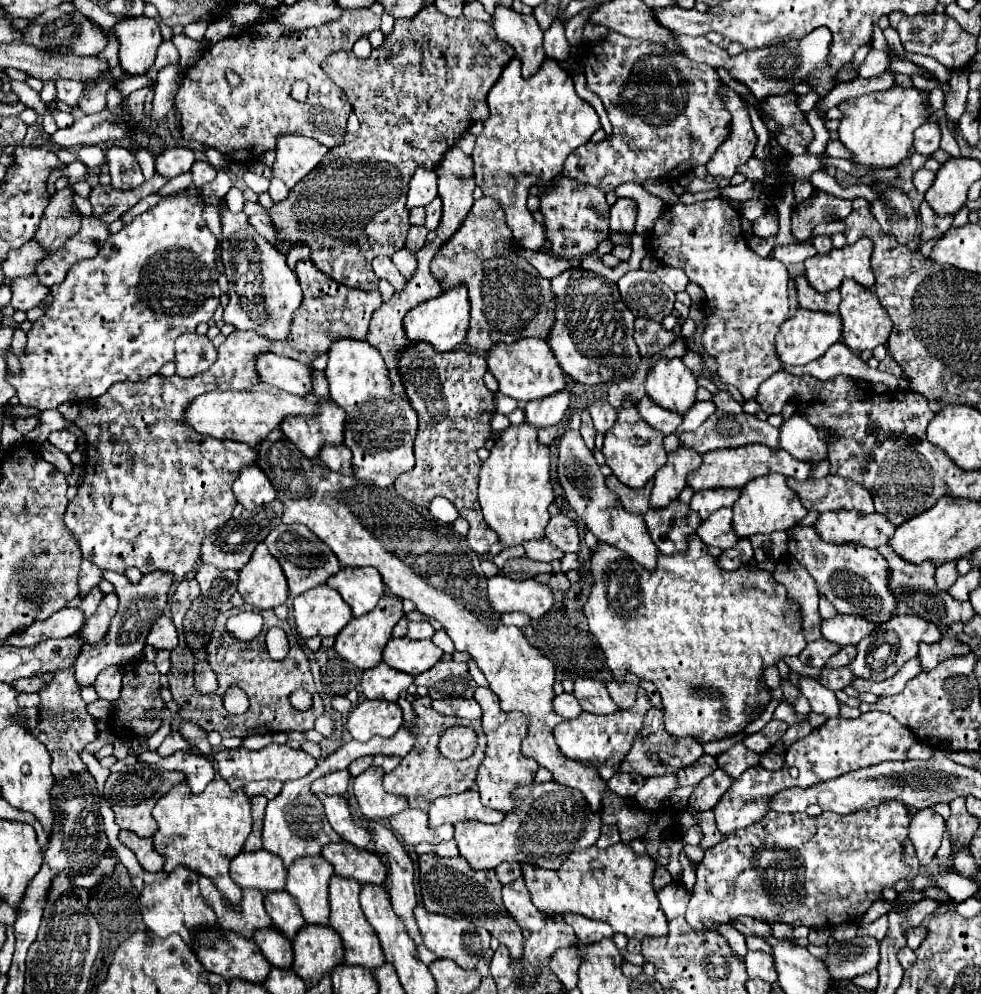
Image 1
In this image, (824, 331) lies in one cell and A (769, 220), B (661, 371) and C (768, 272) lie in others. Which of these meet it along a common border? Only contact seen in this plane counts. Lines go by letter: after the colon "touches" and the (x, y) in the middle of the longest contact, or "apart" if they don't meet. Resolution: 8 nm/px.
A: apart
B: apart
C: touches (774, 338)

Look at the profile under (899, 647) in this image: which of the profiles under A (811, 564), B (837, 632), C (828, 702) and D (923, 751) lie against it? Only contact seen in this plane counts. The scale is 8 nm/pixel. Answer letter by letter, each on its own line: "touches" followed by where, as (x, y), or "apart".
A: touches (885, 620)
B: touches (866, 634)
C: apart
D: apart

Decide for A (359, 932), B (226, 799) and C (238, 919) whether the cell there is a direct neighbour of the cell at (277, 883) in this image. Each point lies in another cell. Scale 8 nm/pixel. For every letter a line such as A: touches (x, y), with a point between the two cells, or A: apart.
A: apart
B: touches (229, 871)
C: touches (253, 888)

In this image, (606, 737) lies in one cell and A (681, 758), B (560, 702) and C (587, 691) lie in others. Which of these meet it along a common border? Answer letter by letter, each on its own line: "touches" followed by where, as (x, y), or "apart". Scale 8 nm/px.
A: touches (633, 738)
B: touches (573, 717)
C: touches (599, 713)

